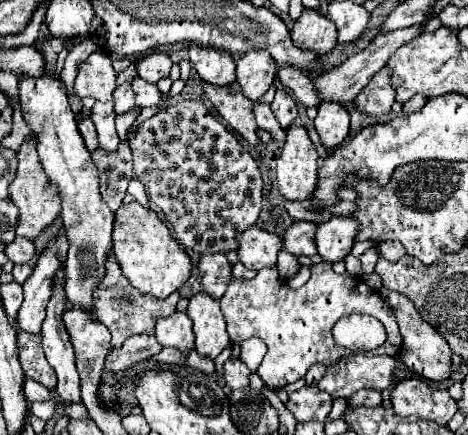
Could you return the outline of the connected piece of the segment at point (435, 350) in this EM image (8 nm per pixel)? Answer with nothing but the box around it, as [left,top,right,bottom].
[381,289,451,381]

